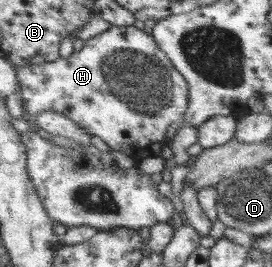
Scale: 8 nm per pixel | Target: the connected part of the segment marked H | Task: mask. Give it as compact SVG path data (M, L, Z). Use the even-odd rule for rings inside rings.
M113 26L107 32L84 42L79 51L54 62L17 67L22 83L22 104L36 117L44 111L56 111L71 118L91 135L99 136L112 151L121 152L137 162L161 156L166 132L177 121L184 121L190 104L190 86L184 75L150 33L136 26Z

